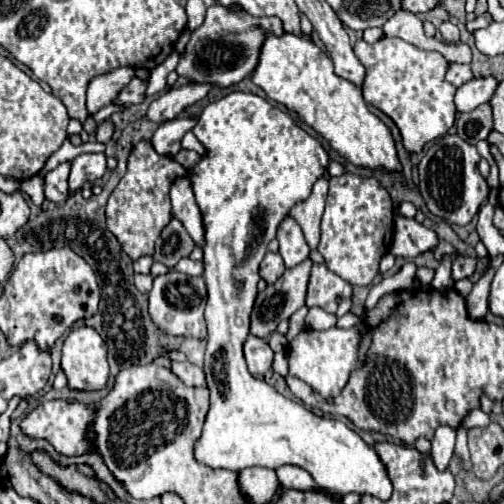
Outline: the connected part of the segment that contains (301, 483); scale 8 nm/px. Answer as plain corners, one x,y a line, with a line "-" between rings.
282,466
276,470
276,474
284,488
294,488
294,490
314,490
316,488
314,478
298,466

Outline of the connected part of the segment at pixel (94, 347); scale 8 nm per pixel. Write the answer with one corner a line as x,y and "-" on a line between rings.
80,326
68,334
62,348
62,370
74,390
100,390
106,386
106,344
94,328

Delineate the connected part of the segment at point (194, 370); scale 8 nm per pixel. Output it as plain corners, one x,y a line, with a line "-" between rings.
172,362
172,372
174,372
186,386
194,386
196,382
200,382
200,384
206,382
206,380
204,380
204,372
202,372
198,366
190,364
190,362

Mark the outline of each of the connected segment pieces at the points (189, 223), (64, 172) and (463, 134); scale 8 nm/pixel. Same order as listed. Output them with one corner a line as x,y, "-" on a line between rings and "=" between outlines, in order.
184,176
184,178
178,178
174,184
172,184
172,190
170,190
170,198
172,198
172,212
174,212
174,218
182,222
182,226
188,230
188,234
192,236
194,244
198,248
202,248
202,240
204,240
204,228
202,228
202,214
200,214
200,208
194,200
194,192
192,192
192,186
190,186
190,180
=
70,162
58,164
52,172
44,176
44,194
50,202
64,202
68,196
68,174
70,174
=
480,104
472,112
458,114
456,118
458,136
468,144
476,144
478,140
486,140
492,130
492,108
490,104

